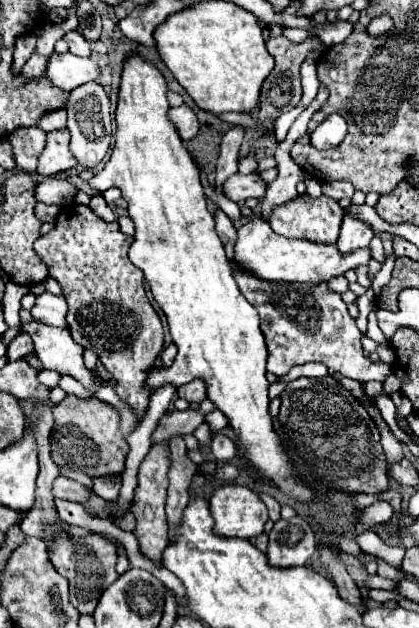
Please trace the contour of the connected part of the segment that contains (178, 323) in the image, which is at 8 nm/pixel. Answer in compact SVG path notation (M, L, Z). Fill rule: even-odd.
M130 54L122 66L118 108L116 108L116 144L104 170L96 174L88 184L94 190L104 192L106 188L120 188L122 198L128 202L130 218L136 224L134 242L130 246L130 260L144 272L150 290L164 310L170 326L172 342L178 346L178 356L170 368L152 368L146 378L146 390L156 392L164 384L182 386L194 378L202 378L208 386L208 398L230 418L232 430L238 434L238 448L246 450L246 458L256 466L268 480L272 480L282 492L298 500L310 500L312 492L302 484L298 474L292 470L290 460L284 456L284 448L272 428L268 414L268 380L266 380L266 344L258 326L258 312L246 302L232 276L230 262L224 254L224 246L214 230L214 218L206 208L204 186L200 182L200 168L194 156L186 150L180 134L176 134L174 122L168 118L168 82L162 72L142 58Z

